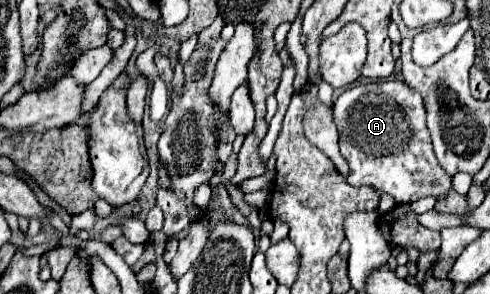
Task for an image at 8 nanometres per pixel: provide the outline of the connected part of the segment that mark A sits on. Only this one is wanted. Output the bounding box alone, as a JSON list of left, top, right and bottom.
[334,80,452,202]

